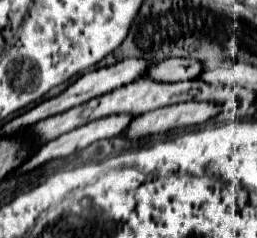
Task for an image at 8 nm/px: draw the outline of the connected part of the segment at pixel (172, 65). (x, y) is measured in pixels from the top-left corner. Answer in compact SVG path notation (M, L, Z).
M171 58L165 62L155 62L147 68L143 76L151 78L153 82L181 82L193 80L201 72L201 64L191 58Z

